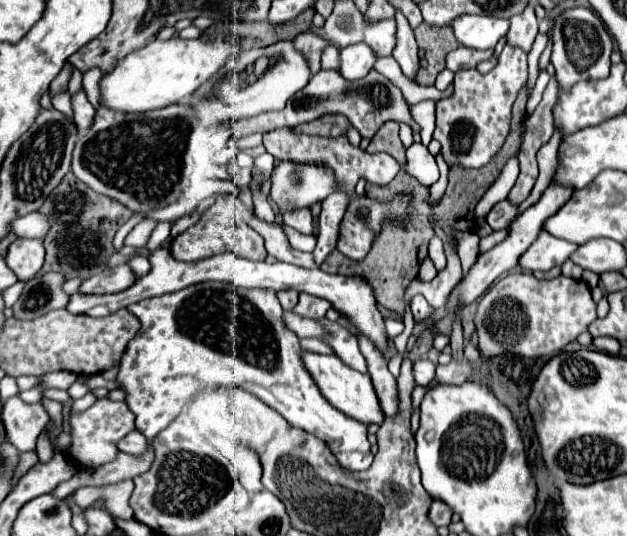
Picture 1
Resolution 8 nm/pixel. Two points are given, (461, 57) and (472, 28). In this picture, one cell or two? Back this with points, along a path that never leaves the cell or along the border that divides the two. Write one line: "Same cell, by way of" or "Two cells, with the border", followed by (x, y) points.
Two cells, with the border (461, 45), (467, 46), (468, 48), (476, 48), (476, 50), (493, 49)

